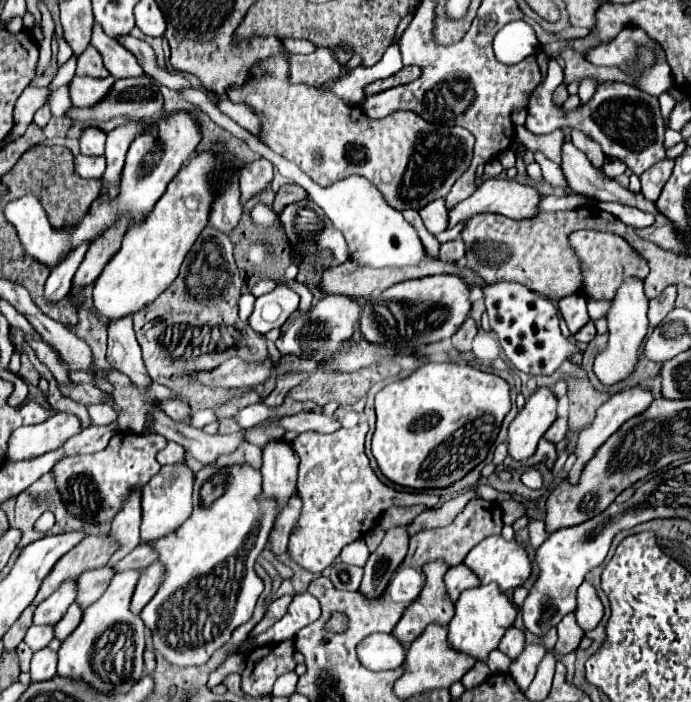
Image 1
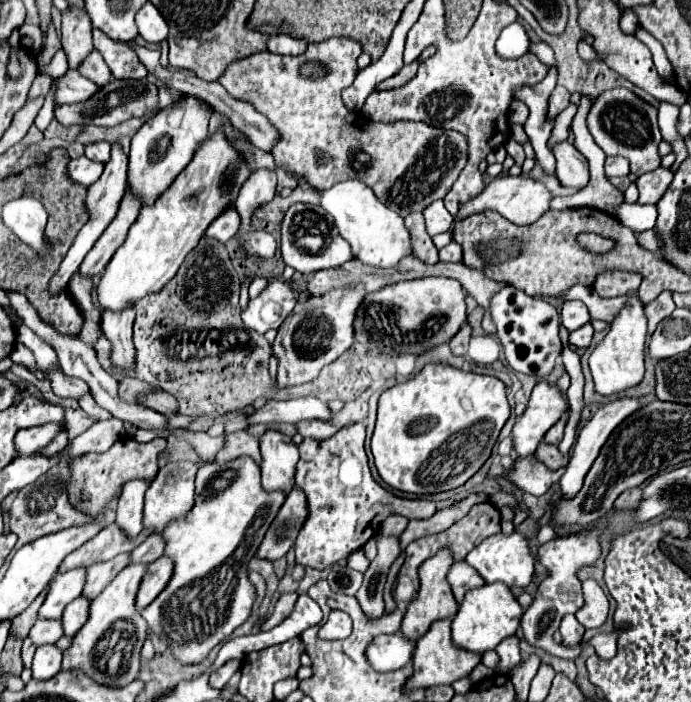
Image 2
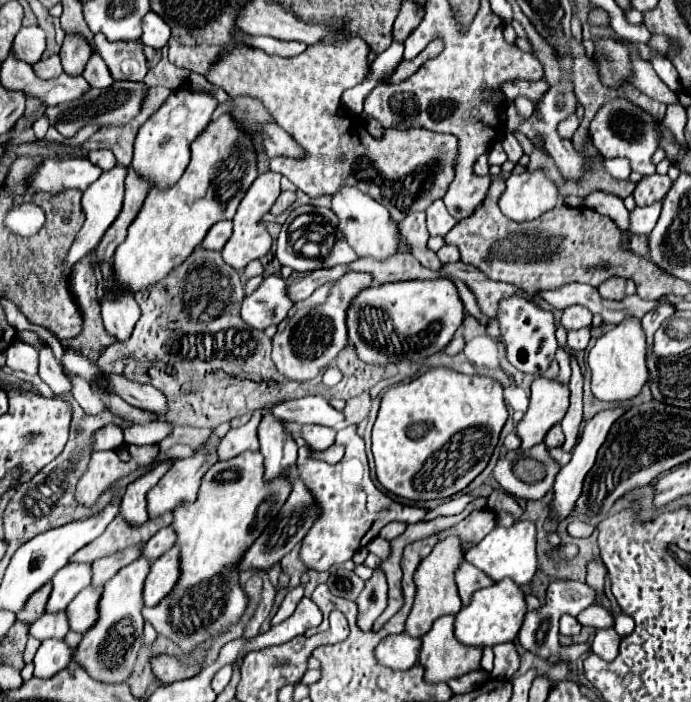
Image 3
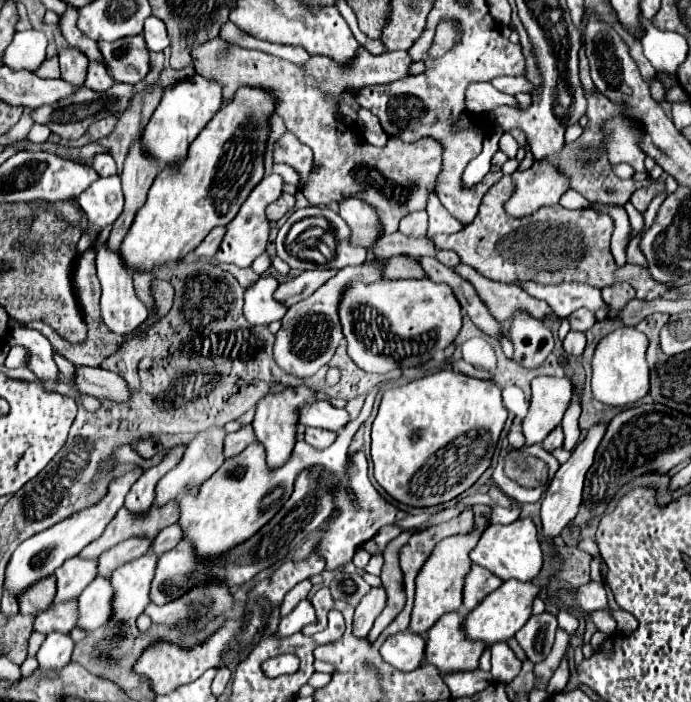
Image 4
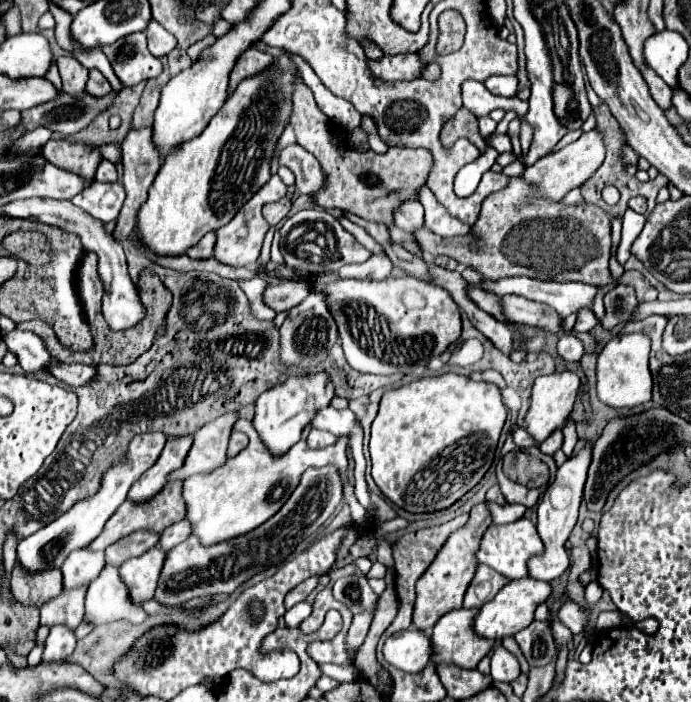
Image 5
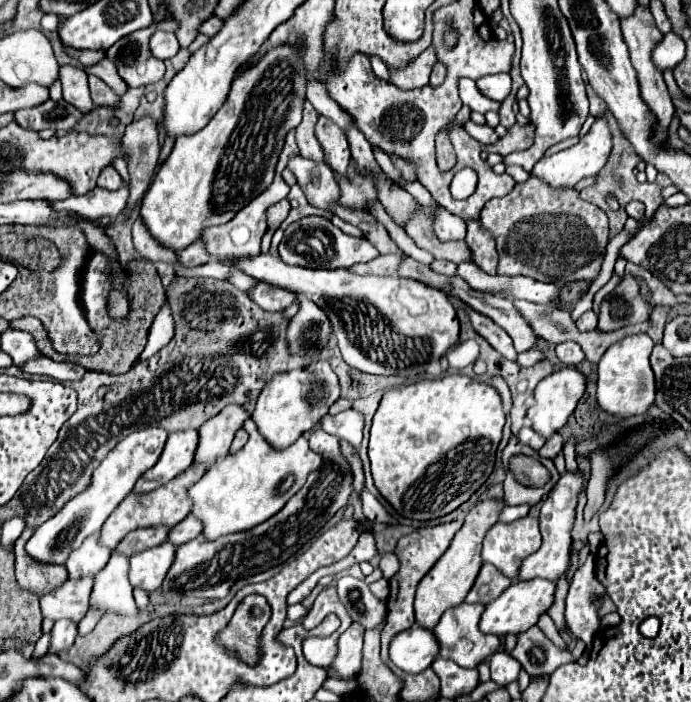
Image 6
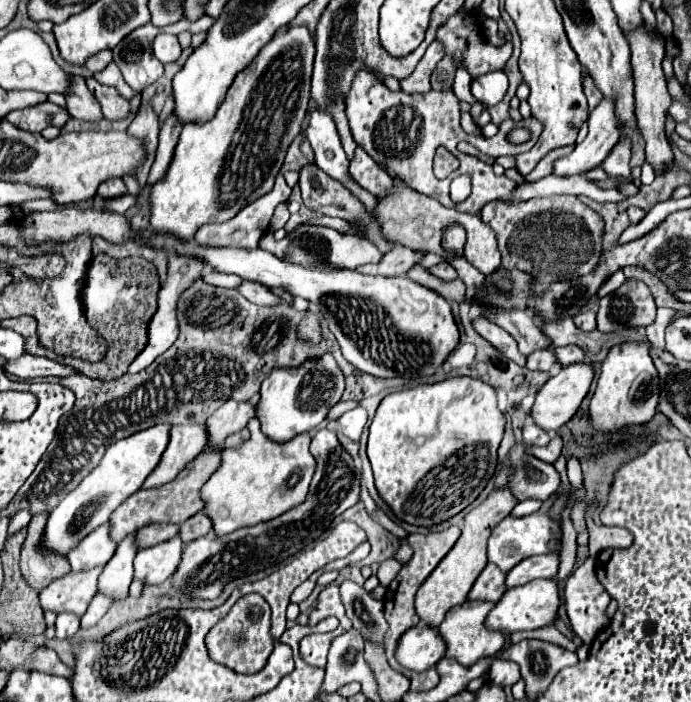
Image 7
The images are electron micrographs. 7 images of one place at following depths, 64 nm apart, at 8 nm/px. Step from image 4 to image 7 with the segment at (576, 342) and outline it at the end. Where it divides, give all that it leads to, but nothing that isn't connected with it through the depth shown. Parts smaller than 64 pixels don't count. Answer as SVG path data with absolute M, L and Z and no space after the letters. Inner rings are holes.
M564 346L564 348L556 348L554 352L556 352L558 362L560 362L562 366L570 366L570 364L582 362L582 360L586 358L586 356L582 354L582 348L578 348L578 346Z

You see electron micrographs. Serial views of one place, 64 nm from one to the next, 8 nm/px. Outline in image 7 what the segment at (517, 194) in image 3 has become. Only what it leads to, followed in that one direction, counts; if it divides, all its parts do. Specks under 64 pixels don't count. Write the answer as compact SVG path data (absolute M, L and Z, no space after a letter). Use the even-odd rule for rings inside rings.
M602 98L588 116L588 136L584 142L574 146L570 156L560 158L554 164L554 174L584 174L586 170L600 166L614 148L614 142L620 140L620 126L622 122L614 116L614 102L610 102L610 98Z

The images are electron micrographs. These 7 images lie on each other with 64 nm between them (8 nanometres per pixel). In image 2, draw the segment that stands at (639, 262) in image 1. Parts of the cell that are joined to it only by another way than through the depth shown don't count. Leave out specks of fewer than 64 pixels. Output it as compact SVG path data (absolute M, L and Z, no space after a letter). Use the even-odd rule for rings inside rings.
M580 234L580 244L584 248L588 248L590 252L596 252L596 254L604 254L606 250L610 250L614 246L612 240L608 238L602 238L602 236L596 236L596 234ZM604 272L596 278L594 282L594 290L602 296L602 298L614 298L614 296L624 296L634 292L640 286L640 274L634 272Z

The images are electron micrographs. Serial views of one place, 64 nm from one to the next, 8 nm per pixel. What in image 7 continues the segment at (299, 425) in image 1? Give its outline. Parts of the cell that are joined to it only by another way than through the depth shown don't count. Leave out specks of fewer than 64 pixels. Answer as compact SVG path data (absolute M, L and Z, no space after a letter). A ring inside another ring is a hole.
M320 430L310 444L310 452L316 458L316 474L310 484L310 494L304 504L296 506L294 510L282 514L280 518L274 518L270 522L250 526L246 530L236 530L234 534L226 536L226 544L222 544L222 538L216 536L214 532L196 538L194 542L186 544L182 562L172 576L172 582L176 588L182 592L188 592L198 598L216 598L224 584L254 572L254 570L264 570L268 566L276 566L284 562L286 558L298 554L304 550L308 544L312 544L322 530L330 528L336 516L352 508L356 502L360 502L360 480L362 472L356 470L352 456L342 448L338 442L336 434L330 430ZM236 544L236 546L228 546Z

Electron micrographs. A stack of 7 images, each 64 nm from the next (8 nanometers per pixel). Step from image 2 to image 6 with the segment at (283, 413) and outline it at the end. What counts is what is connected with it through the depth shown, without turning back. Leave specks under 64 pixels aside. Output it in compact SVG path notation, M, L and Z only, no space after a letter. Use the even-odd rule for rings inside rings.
M346 410L336 416L326 414L320 422L322 430L348 440L354 448L360 448L362 442L362 428L364 428L364 416L358 410Z

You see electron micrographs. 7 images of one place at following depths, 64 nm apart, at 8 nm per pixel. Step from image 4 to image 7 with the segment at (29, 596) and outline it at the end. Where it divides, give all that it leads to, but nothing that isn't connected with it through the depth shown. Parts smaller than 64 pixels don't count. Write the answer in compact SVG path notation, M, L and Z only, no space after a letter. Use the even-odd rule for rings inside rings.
M34 514L28 524L28 538L22 546L22 558L20 558L20 570L24 580L34 588L42 590L46 588L54 578L62 578L70 570L68 558L58 558L58 554L46 554L38 550L42 544L42 530L46 526L46 518L50 514Z

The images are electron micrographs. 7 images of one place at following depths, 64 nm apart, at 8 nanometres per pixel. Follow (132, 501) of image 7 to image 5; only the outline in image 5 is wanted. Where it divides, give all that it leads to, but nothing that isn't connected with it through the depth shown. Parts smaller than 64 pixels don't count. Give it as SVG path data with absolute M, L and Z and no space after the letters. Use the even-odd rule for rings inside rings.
M182 482L166 484L150 502L134 504L130 500L124 500L124 504L112 514L112 518L106 522L102 534L90 544L92 550L106 550L110 544L118 542L120 538L136 532L136 530L154 530L162 532L166 526L172 526L174 522L180 522L186 516L186 502L182 502Z

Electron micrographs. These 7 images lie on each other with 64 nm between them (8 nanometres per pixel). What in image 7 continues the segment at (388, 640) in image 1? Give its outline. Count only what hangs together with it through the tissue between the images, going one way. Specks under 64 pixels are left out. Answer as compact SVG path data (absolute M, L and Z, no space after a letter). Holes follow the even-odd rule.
M420 622L418 626L410 628L398 642L396 660L414 672L424 672L438 664L438 660L446 654L444 638L440 636L438 628L426 626Z

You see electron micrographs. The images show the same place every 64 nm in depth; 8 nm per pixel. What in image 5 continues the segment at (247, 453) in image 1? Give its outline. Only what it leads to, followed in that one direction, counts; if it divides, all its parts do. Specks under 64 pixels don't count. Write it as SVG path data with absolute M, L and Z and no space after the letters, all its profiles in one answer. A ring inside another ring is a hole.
M232 432L230 446L228 446L228 456L236 456L240 450L244 450L248 444L248 436L244 432Z

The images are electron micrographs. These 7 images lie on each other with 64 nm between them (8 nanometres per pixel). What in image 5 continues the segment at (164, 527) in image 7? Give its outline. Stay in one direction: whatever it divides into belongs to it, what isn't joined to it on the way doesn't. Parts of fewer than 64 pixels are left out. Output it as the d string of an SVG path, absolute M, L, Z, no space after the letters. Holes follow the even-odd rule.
M150 530L132 532L130 536L126 536L126 538L118 540L116 544L108 546L108 550L106 550L106 564L122 564L128 558L140 556L146 550L158 546L158 538L160 538L160 534L158 532L150 532Z

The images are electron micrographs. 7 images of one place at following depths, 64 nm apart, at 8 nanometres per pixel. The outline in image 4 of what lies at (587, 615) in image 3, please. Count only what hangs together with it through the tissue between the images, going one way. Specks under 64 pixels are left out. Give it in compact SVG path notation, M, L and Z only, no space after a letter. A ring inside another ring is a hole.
M597 610L589 614L591 621L595 624L598 631L613 634L617 623L608 611Z

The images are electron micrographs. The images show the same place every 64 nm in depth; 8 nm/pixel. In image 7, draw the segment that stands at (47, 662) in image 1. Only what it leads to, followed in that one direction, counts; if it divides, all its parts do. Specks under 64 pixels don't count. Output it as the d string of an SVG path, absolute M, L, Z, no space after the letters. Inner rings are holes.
M58 614L56 618L56 638L74 638L80 628L80 618L76 614Z

